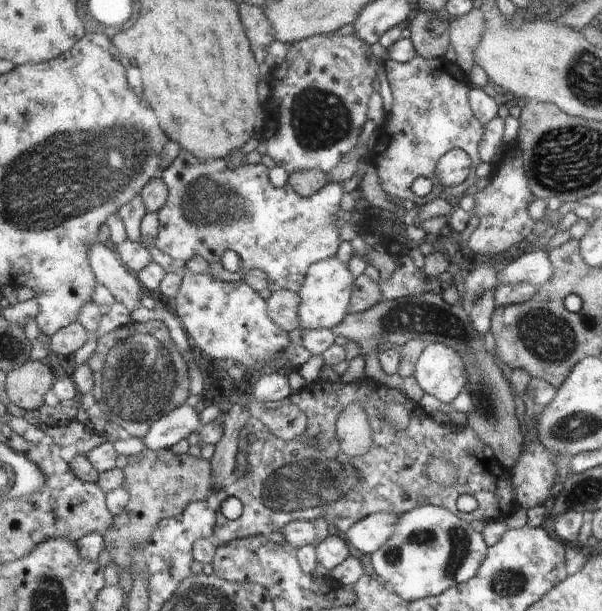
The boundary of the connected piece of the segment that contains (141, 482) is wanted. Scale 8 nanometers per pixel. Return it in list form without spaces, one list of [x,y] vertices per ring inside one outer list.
[[[144,447],[137,456],[127,457],[123,487],[129,494],[129,502],[119,516],[113,517],[111,526],[103,533],[104,548],[109,552],[111,563],[119,568],[119,586],[124,586],[128,593],[135,584],[135,575],[131,572],[133,554],[145,542],[152,540],[154,531],[160,522],[171,515],[184,512],[188,505],[195,501],[205,501],[213,496],[216,490],[216,477],[212,473],[212,463],[202,457],[188,453],[178,455],[170,449],[151,450]]]

